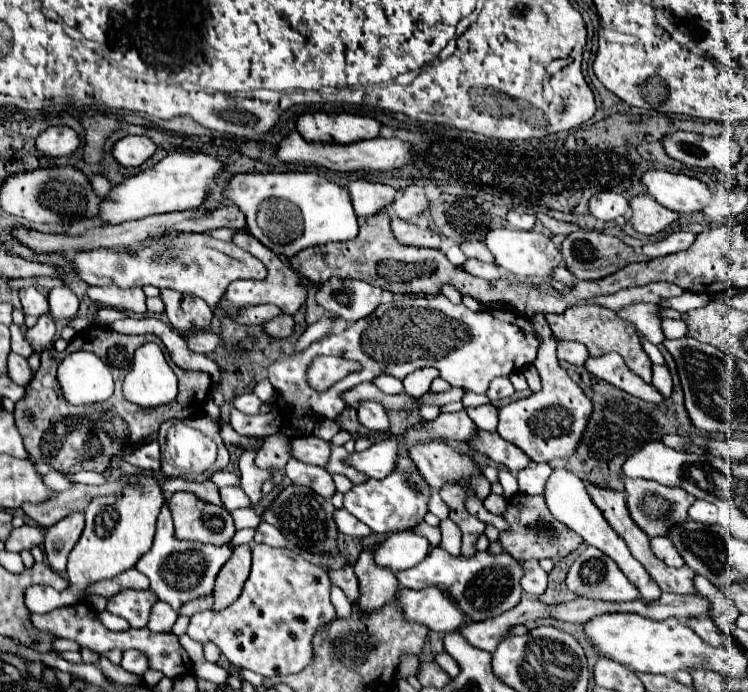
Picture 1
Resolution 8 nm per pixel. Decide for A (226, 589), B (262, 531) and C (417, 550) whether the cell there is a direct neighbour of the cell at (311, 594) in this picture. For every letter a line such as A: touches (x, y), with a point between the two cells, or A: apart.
A: touches (242, 585)
B: touches (270, 545)
C: apart

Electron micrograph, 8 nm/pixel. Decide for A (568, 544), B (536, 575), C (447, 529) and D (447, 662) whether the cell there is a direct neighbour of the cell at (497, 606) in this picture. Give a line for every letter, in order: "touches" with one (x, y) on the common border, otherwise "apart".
A: touches (513, 555)
B: touches (521, 579)
C: touches (447, 551)
D: apart

